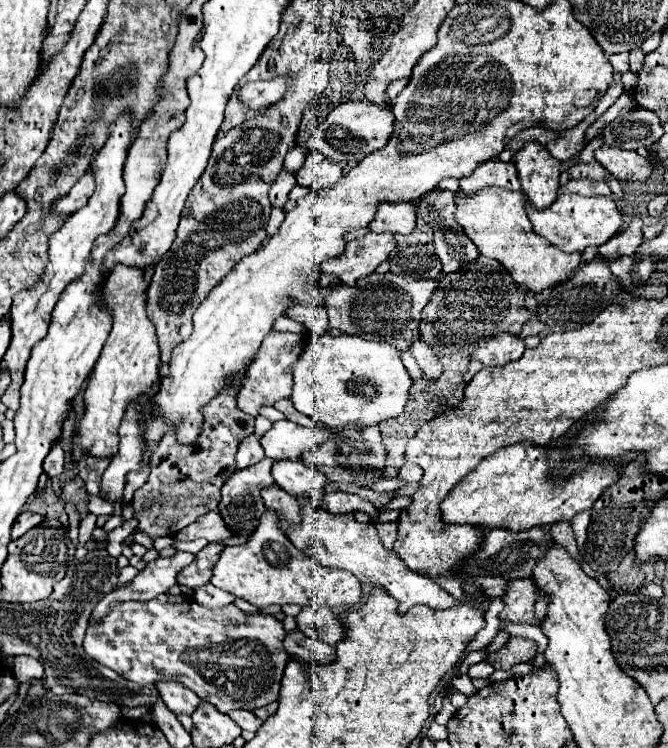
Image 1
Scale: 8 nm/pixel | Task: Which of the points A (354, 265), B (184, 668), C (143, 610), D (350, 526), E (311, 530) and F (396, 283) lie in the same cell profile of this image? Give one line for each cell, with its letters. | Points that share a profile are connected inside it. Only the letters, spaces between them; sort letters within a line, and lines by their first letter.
A
B C
D E
F

